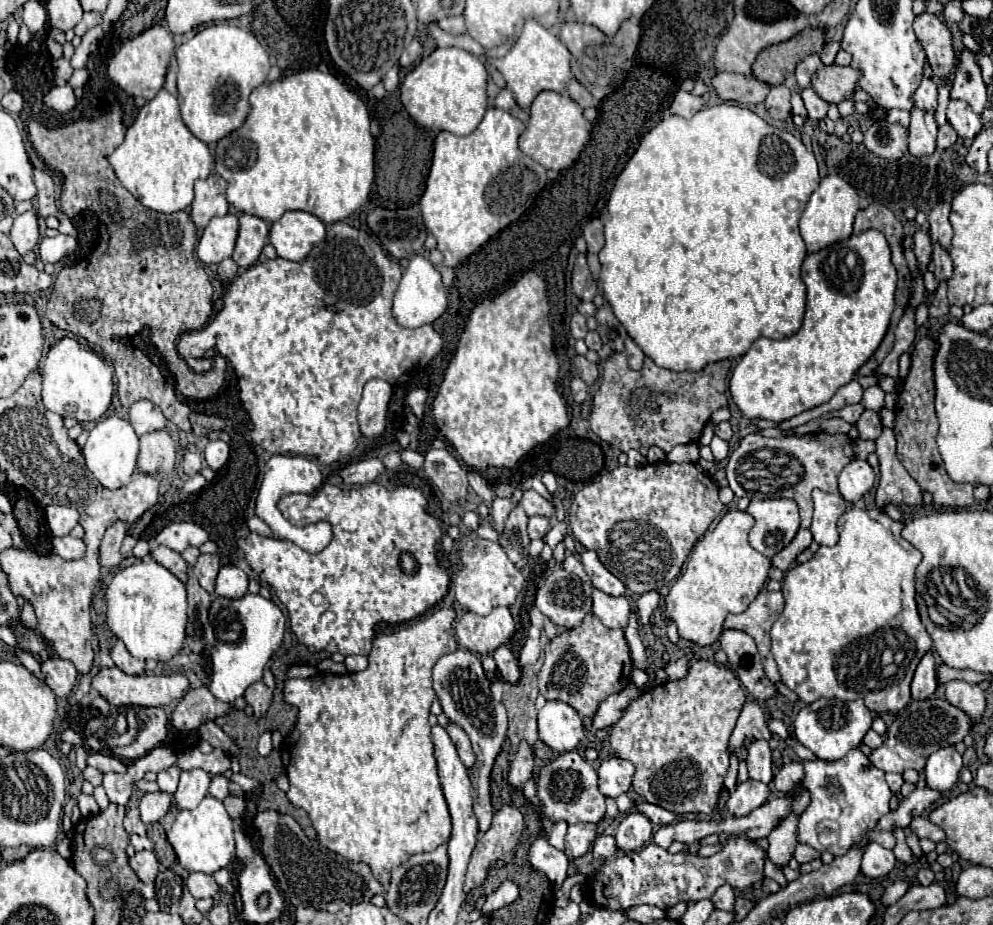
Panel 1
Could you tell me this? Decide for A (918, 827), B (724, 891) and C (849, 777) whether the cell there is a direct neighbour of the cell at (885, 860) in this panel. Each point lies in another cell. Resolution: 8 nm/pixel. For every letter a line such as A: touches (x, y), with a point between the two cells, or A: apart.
A: apart
B: apart
C: touches (881, 845)

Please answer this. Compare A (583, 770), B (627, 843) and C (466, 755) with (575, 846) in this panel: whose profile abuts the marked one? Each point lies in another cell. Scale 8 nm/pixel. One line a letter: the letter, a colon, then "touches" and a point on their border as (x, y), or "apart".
A: touches (585, 822)
B: apart
C: apart

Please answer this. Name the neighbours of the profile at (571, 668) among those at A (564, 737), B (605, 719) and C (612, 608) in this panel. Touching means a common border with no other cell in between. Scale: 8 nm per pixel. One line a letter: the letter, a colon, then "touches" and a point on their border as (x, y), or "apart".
A: touches (565, 703)
B: touches (609, 695)
C: touches (606, 625)

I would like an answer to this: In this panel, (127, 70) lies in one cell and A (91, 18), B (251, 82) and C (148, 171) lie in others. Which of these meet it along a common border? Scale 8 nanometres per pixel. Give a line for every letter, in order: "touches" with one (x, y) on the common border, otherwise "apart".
A: apart
B: touches (174, 51)
C: touches (155, 95)

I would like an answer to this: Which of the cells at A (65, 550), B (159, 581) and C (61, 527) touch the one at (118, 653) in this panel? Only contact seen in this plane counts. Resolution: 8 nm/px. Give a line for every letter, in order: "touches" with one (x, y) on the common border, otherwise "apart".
A: apart
B: touches (129, 651)
C: apart

